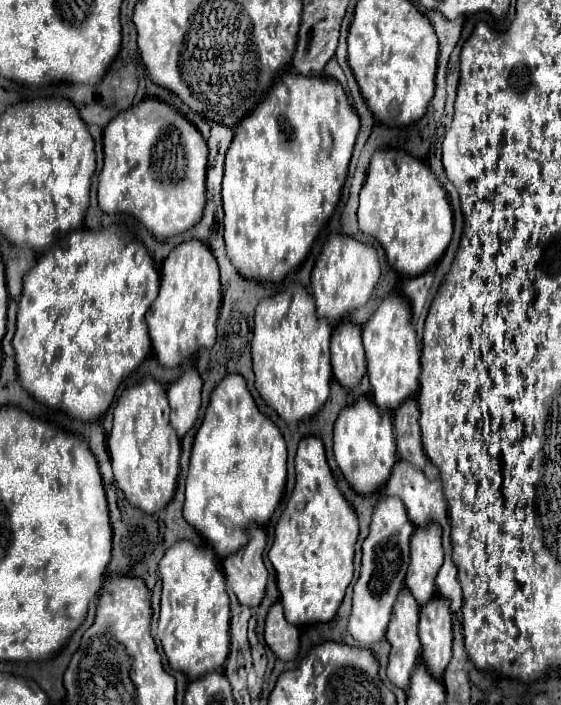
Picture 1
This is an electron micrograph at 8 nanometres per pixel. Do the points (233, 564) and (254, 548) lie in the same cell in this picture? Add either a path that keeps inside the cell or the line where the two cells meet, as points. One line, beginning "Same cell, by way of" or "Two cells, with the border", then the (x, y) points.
Same cell, by way of (243, 566)

